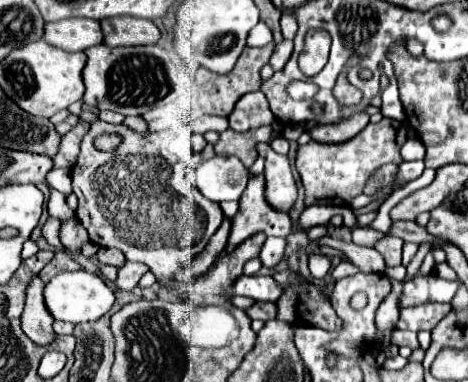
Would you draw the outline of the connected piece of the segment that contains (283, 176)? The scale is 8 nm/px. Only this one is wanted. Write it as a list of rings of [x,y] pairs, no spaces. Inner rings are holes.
[[[267,143],[257,145],[259,155],[265,157],[265,179],[267,179],[267,201],[271,207],[289,211],[297,199],[297,187],[291,173],[289,157],[275,153]]]

